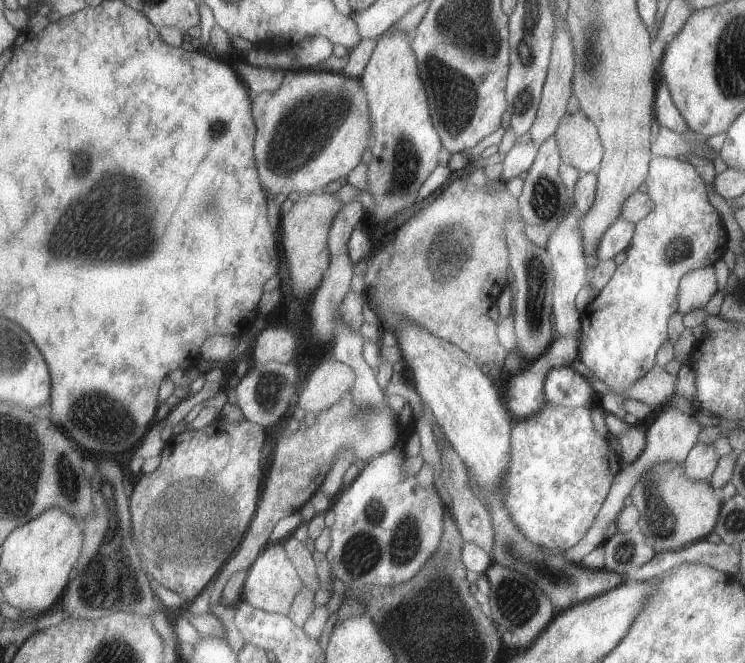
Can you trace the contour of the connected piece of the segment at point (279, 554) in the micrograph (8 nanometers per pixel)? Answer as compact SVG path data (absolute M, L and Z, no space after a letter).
M271 543L250 571L244 597L256 608L266 610L266 612L289 615L294 601L300 596L304 587L303 575L300 574L299 567L288 554L285 544Z

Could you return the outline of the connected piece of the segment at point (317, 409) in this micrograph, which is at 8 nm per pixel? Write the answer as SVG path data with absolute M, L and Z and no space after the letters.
M328 358L316 366L297 399L297 405L305 411L322 414L344 400L348 392L354 392L358 382L356 370L342 361Z

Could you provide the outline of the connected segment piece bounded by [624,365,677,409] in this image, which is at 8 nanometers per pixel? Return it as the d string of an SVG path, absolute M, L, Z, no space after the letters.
M660 365L654 366L644 378L634 382L624 396L648 404L653 409L665 406L675 393L677 376L668 373Z

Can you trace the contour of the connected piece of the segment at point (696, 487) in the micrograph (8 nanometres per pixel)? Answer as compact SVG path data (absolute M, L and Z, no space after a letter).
M662 462L652 466L644 472L630 492L633 505L639 510L638 529L644 532L646 542L656 550L657 554L663 551L680 551L687 546L707 538L718 522L722 499L719 491L712 486L711 480L692 480L686 476L684 464L676 462Z

